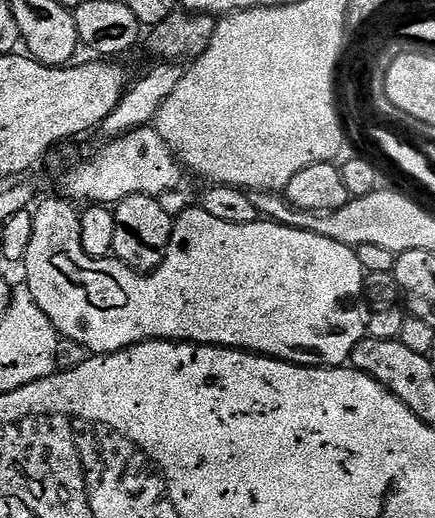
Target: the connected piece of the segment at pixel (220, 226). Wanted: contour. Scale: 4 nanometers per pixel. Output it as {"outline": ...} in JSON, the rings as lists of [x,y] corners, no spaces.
{"outline":[[[61,199],[46,200],[33,209],[32,243],[28,246],[28,254],[24,261],[24,269],[26,268],[24,284],[30,289],[32,298],[36,298],[36,304],[48,314],[59,337],[66,339],[67,336],[72,343],[87,348],[87,353],[119,352],[131,348],[134,344],[143,344],[145,340],[181,340],[188,344],[215,344],[218,348],[241,348],[244,352],[257,352],[260,356],[271,356],[273,360],[303,364],[306,368],[340,368],[349,361],[357,344],[368,335],[366,315],[362,312],[364,273],[358,261],[357,251],[346,244],[332,242],[332,238],[324,238],[320,234],[275,224],[265,218],[260,218],[248,226],[232,226],[232,222],[220,222],[220,218],[212,218],[212,214],[205,212],[201,206],[190,206],[175,219],[172,238],[162,265],[154,272],[143,274],[133,272],[127,264],[121,264],[116,258],[99,258],[87,254],[80,240],[82,217],[79,209],[74,209],[77,207],[69,199]]]}

